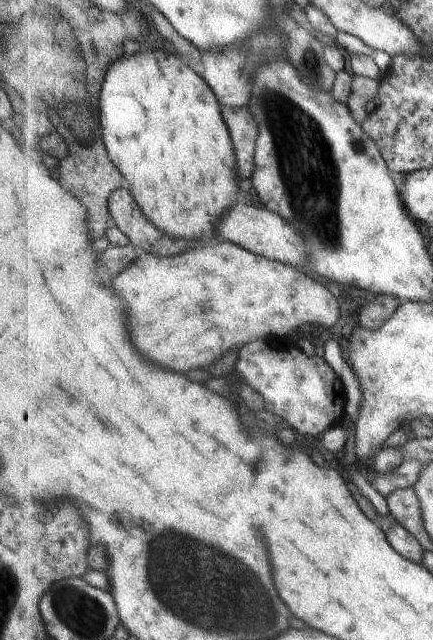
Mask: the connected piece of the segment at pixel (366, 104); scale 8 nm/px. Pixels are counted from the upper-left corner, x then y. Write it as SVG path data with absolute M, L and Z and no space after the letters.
M352 75L353 85L348 106L352 110L354 119L363 123L369 118L372 107L375 106L380 91L380 81L365 75Z

